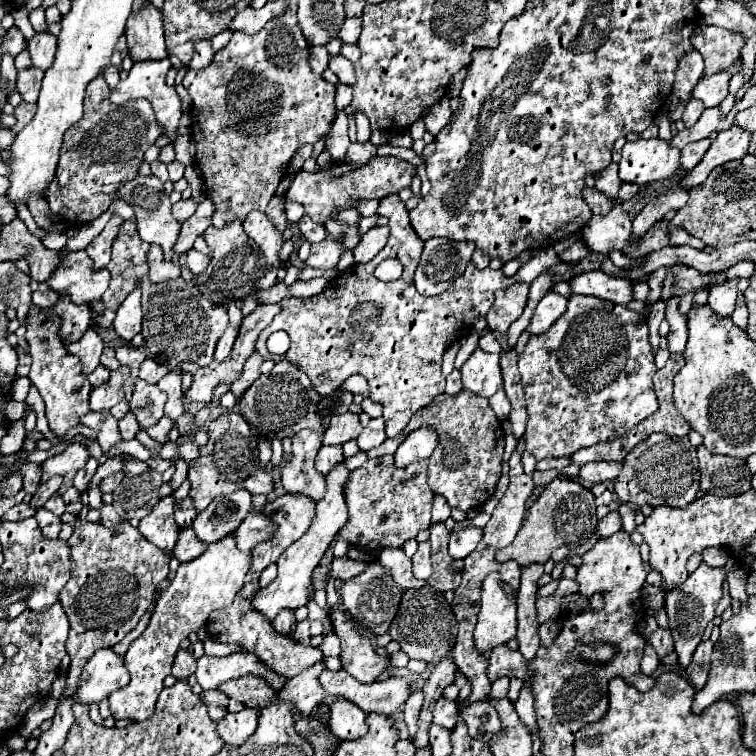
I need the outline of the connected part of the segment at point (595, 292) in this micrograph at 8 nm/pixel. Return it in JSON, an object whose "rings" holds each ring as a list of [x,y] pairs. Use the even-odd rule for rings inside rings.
{"rings":[[[592,270],[582,272],[570,278],[572,294],[584,294],[584,296],[596,296],[602,300],[610,300],[614,304],[626,306],[632,300],[632,282],[608,276],[606,272]]]}

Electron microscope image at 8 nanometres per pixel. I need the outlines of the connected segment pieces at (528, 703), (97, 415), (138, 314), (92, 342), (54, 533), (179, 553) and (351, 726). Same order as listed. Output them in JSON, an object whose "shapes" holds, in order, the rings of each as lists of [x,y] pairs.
{"shapes":[[[[522,688],[520,692],[520,698],[518,702],[514,704],[520,720],[528,726],[528,728],[534,728],[536,726],[536,716],[534,716],[534,700],[530,696],[530,690],[528,688]]],[[[108,410],[84,414],[82,424],[90,426],[98,432],[98,444],[102,446],[104,452],[108,452],[112,446],[116,446],[122,440],[120,432],[118,432],[118,420]]],[[[136,288],[126,296],[122,306],[118,308],[112,326],[120,338],[132,342],[132,338],[140,332],[140,324],[142,324],[142,306],[140,306],[140,288]]],[[[88,328],[86,334],[74,342],[74,344],[68,344],[66,346],[70,354],[78,356],[80,362],[82,362],[82,372],[84,374],[90,374],[94,372],[94,368],[100,364],[100,356],[102,356],[102,350],[104,350],[104,342],[102,338],[96,334],[94,328]]],[[[40,508],[38,514],[36,514],[36,520],[38,520],[38,524],[42,528],[42,534],[46,538],[58,538],[58,532],[62,528],[62,520],[56,514],[48,512],[46,508]]],[[[182,528],[180,530],[180,536],[178,536],[178,542],[176,542],[176,548],[174,548],[174,556],[180,560],[180,562],[188,562],[188,560],[194,560],[194,556],[200,556],[200,552],[204,552],[206,544],[202,544],[196,534],[192,532],[192,528]]],[[[342,696],[336,698],[330,706],[330,728],[342,740],[356,740],[366,732],[366,712],[344,700]]]]}

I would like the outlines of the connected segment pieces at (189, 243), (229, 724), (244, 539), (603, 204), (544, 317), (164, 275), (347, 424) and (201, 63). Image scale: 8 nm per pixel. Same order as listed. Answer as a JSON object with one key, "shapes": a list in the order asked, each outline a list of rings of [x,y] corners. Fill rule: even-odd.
{"shapes":[[[[206,198],[204,202],[198,204],[198,210],[182,224],[180,238],[178,238],[176,246],[174,246],[174,252],[176,252],[178,256],[184,254],[184,252],[188,252],[188,250],[194,246],[196,238],[204,236],[204,230],[212,224],[212,214],[214,214],[214,204],[212,204],[212,200]]],[[[244,708],[242,712],[236,714],[226,714],[220,722],[218,722],[218,736],[232,746],[240,746],[244,744],[244,740],[248,736],[252,736],[252,732],[256,730],[256,710],[254,708]]],[[[250,512],[244,518],[244,522],[240,524],[240,528],[236,530],[236,544],[238,544],[240,550],[248,552],[256,544],[260,544],[264,540],[270,540],[274,532],[276,532],[276,524],[272,524],[270,516]]],[[[584,186],[584,202],[590,206],[590,210],[594,214],[602,214],[602,216],[608,214],[612,210],[612,204],[614,204],[608,196],[604,196],[602,192],[592,190],[588,186]]],[[[548,292],[536,306],[534,310],[534,316],[526,328],[526,332],[530,336],[534,334],[542,334],[546,332],[566,310],[566,298],[556,294],[556,292]]],[[[152,244],[148,250],[148,266],[152,282],[164,282],[180,276],[180,268],[174,262],[166,262],[162,258],[162,248],[156,244]]],[[[346,412],[346,414],[330,418],[330,426],[328,426],[322,442],[324,444],[344,444],[348,440],[358,438],[360,432],[362,432],[362,426],[360,426],[358,414]]],[[[202,40],[202,42],[196,42],[196,48],[194,48],[194,54],[192,54],[192,62],[188,64],[188,68],[206,68],[212,58],[214,58],[214,52],[210,48],[210,40]]]]}

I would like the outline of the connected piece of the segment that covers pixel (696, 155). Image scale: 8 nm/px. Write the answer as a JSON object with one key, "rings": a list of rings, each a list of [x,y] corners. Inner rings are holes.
{"rings":[[[704,138],[704,140],[700,140],[700,142],[690,142],[690,144],[682,150],[680,168],[686,170],[686,172],[690,172],[690,170],[702,160],[702,156],[704,156],[706,150],[708,150],[708,146],[710,146],[710,140],[708,140],[708,138]]]}

